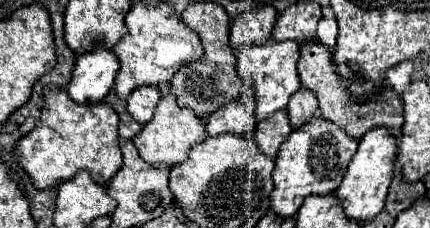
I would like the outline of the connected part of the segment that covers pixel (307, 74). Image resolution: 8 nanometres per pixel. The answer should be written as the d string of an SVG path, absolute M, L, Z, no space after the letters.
M318 40L314 42L306 42L300 46L300 60L298 60L298 74L300 74L300 82L304 88L310 88L316 92L318 104L320 104L320 114L324 118L328 118L330 122L334 122L336 126L344 128L348 136L360 140L362 134L366 134L372 128L384 126L390 130L390 134L396 134L396 130L402 128L404 116L402 116L402 100L398 94L394 94L392 88L382 90L384 98L382 100L372 100L366 102L362 106L354 104L354 98L348 94L348 90L344 88L344 84L338 80L338 74L332 68L332 58L328 54L328 48L324 44L320 44Z

